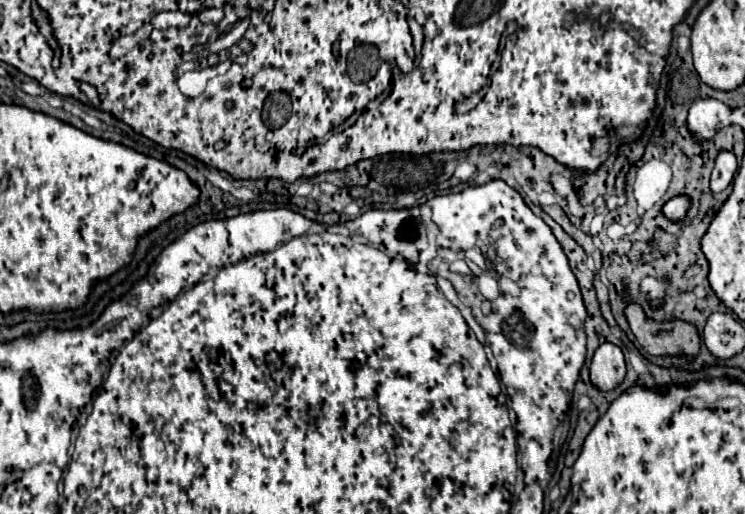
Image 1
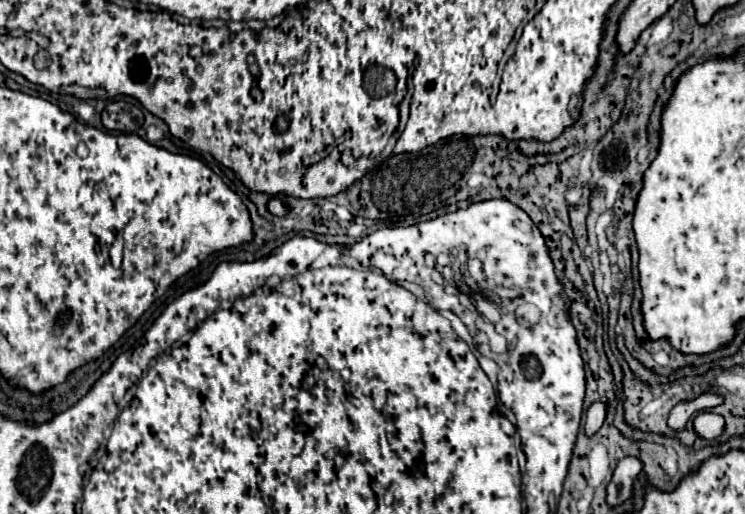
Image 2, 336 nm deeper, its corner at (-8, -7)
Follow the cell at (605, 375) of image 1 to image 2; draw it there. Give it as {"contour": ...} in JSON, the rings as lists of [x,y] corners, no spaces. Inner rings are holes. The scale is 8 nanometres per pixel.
{"contour":[[[602,398],[598,402],[594,402],[588,412],[586,412],[586,424],[584,424],[584,430],[588,436],[592,436],[606,420],[606,412],[608,412],[608,402]]]}

